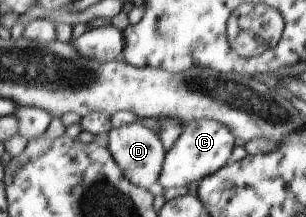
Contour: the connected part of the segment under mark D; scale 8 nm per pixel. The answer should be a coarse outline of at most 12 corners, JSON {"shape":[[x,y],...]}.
{"shape":[[137,118],[112,128],[107,147],[125,178],[151,188],[165,147]]}

